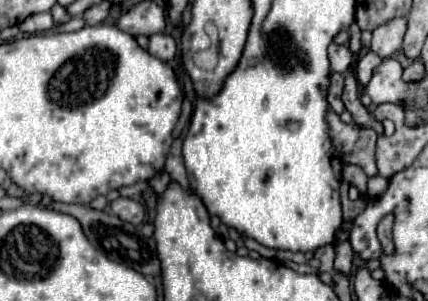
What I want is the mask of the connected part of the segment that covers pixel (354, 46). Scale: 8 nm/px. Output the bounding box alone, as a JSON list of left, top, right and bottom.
[349,23,361,59]

